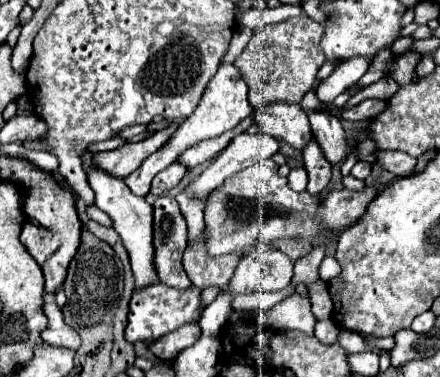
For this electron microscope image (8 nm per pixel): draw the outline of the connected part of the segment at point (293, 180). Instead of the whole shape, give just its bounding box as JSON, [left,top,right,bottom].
[289,167,309,191]

